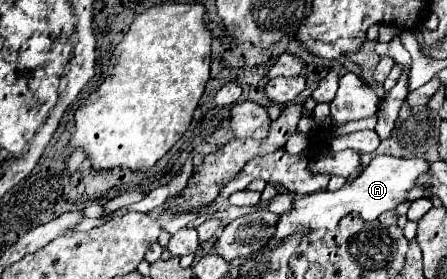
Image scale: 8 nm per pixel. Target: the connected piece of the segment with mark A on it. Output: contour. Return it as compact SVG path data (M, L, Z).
M390 155L374 157L368 167L364 167L364 173L352 181L348 181L338 191L318 191L312 195L294 195L294 209L290 213L284 213L278 221L276 235L270 239L270 243L264 249L276 247L284 237L290 233L296 233L300 229L334 229L338 221L348 215L360 215L364 221L378 219L384 211L396 209L402 203L408 203L408 193L416 187L418 177L428 173L430 163L426 159L398 159Z

